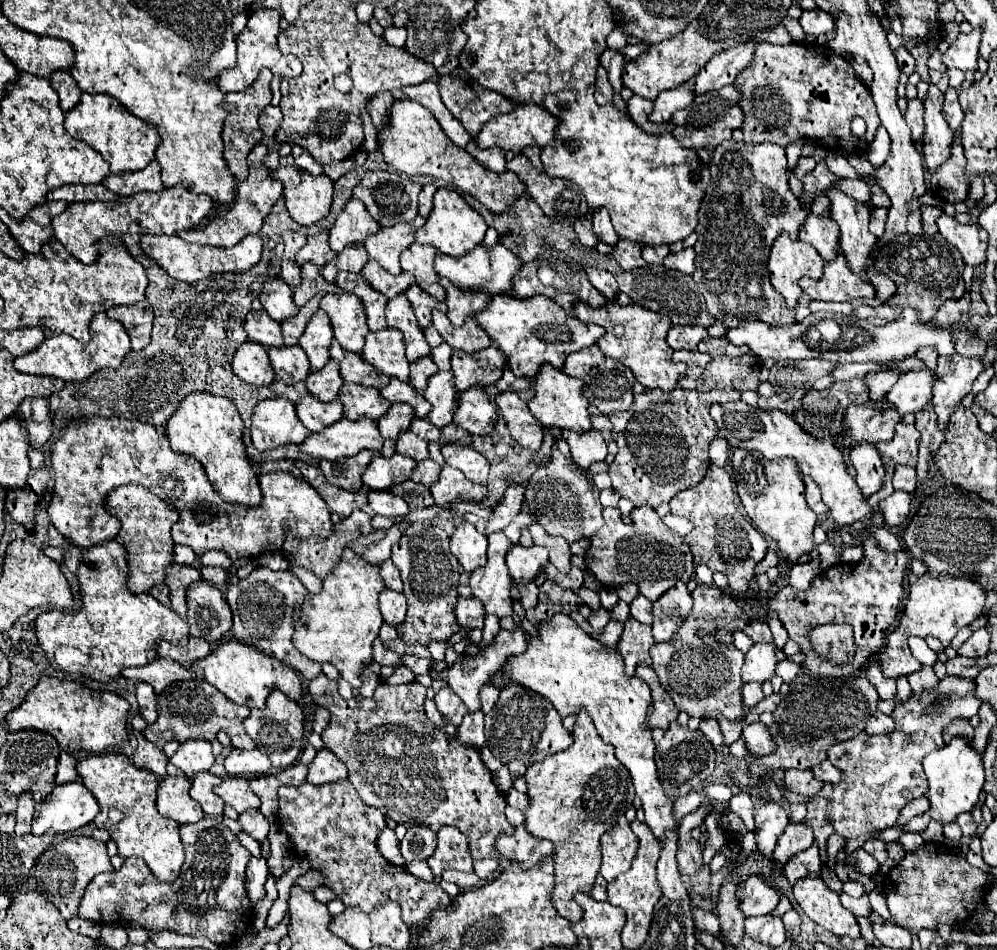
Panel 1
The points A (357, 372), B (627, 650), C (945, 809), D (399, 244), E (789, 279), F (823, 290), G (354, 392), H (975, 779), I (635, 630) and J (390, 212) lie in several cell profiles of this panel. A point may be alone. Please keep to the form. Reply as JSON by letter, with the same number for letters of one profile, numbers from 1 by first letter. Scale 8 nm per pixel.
{"A":1,"B":2,"C":3,"D":4,"E":5,"F":6,"G":7,"H":3,"I":2,"J":8}

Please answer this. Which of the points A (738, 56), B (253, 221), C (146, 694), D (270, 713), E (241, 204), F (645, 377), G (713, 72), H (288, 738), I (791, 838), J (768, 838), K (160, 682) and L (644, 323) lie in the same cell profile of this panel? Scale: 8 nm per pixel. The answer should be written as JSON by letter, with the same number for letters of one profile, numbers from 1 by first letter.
{"A":1,"B":2,"C":3,"D":4,"E":2,"F":5,"G":1,"H":4,"I":6,"J":7,"K":8,"L":5}

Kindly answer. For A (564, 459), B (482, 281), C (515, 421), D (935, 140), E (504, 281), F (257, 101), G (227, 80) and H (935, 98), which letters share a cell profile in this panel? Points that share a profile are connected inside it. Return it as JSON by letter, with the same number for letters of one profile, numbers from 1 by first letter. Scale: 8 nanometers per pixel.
{"A":1,"B":2,"C":3,"D":4,"E":2,"F":5,"G":6,"H":4}

